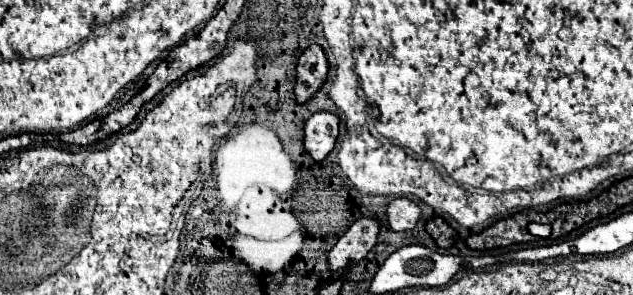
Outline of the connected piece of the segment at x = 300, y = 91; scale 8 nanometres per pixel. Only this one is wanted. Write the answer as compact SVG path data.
M311 45L303 51L297 63L297 85L295 85L295 99L297 103L305 103L313 97L313 93L325 83L327 79L327 57L319 45Z

